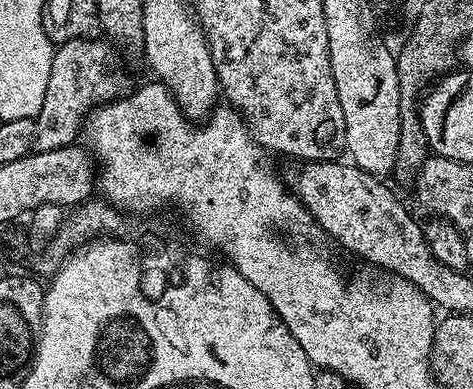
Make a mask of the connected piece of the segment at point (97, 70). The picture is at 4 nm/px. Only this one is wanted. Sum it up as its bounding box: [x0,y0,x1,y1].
[36,38,128,150]

